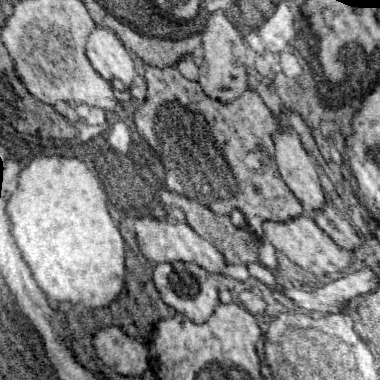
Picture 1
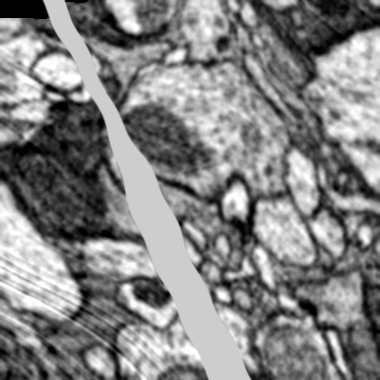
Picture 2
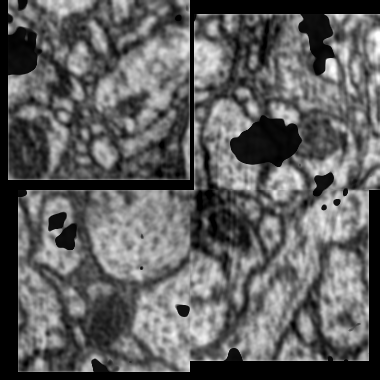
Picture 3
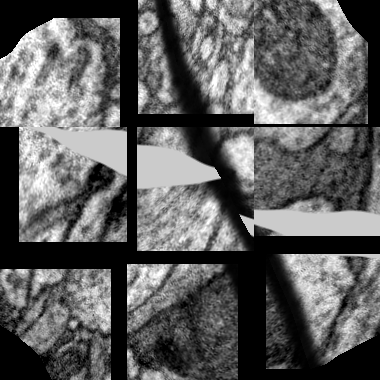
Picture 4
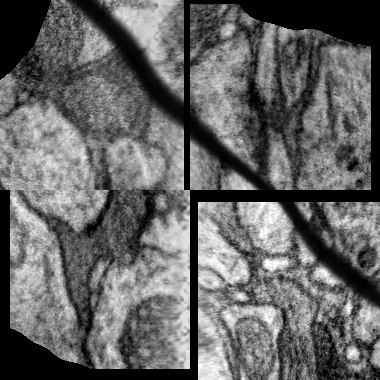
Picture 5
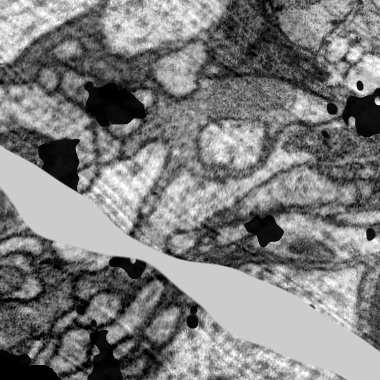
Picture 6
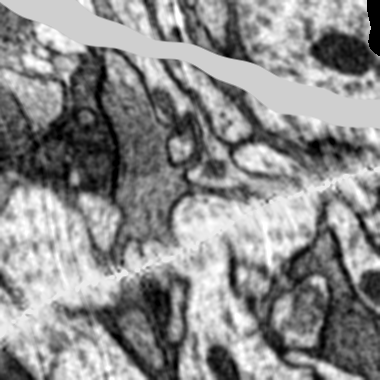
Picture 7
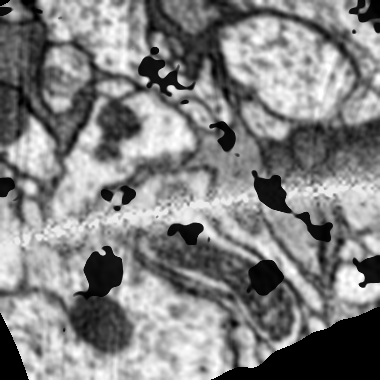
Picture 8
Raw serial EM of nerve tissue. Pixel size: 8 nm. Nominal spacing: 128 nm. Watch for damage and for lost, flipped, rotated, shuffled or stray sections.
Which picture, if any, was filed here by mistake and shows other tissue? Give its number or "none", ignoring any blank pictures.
3

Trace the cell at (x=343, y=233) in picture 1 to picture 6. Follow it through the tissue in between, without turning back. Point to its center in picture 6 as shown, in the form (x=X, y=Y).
(x=73, y=352)

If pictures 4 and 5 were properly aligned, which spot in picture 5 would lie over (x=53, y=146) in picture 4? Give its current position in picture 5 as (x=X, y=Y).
(x=352, y=135)

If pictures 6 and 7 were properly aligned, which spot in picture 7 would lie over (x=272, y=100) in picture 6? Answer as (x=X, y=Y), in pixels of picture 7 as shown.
(x=140, y=116)

